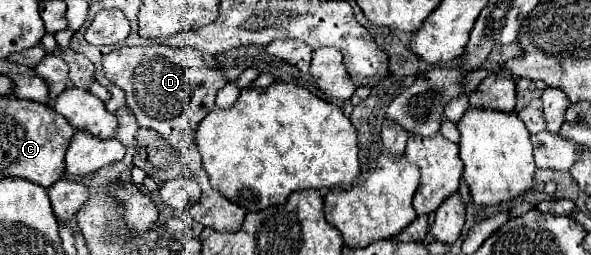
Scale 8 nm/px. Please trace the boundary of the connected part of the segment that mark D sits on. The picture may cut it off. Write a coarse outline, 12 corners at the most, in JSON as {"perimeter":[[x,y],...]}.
{"perimeter":[[116,48],[104,76],[138,126],[196,148],[226,74],[200,52]]}

